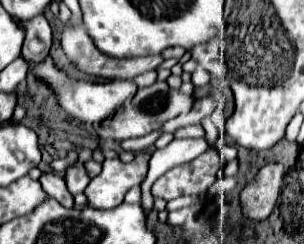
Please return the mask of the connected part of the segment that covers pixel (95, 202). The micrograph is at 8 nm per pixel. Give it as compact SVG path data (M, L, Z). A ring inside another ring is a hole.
M137 152L131 162L121 162L119 158L107 158L103 162L103 170L89 182L85 194L89 198L89 206L97 210L117 208L127 190L139 186L147 176L151 152Z

